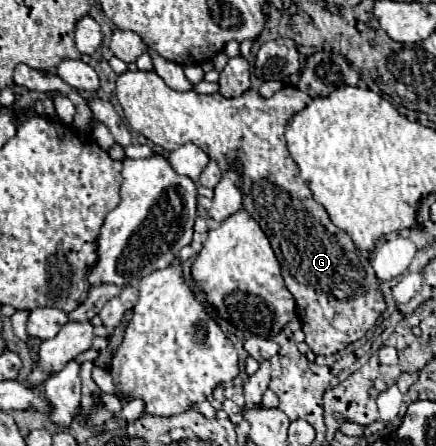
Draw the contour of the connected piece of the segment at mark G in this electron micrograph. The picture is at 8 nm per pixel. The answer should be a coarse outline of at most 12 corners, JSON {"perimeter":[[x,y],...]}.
{"perimeter":[[125,71],[131,129],[237,169],[305,343],[333,355],[385,311],[379,279],[301,181],[309,95],[173,91]]}

